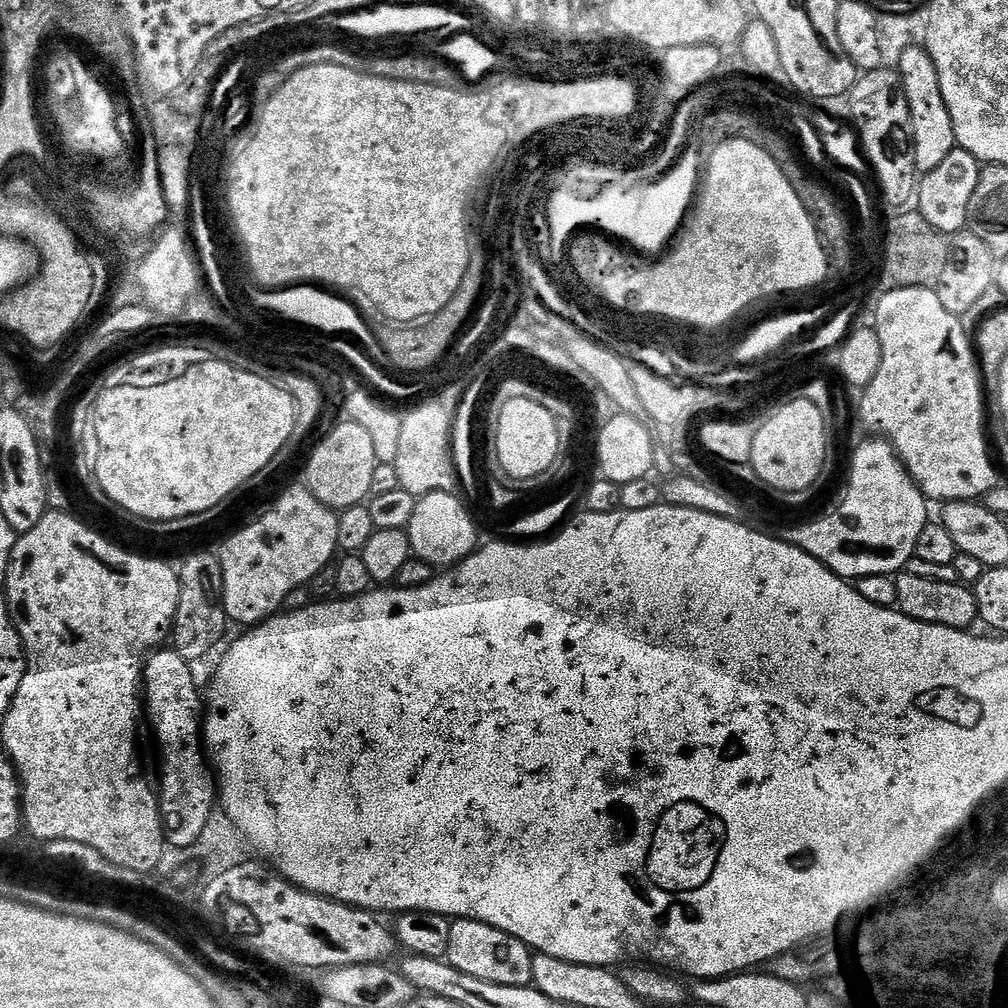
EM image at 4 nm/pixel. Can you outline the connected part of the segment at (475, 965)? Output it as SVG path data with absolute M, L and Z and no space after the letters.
M452 920L450 926L450 950L447 963L454 966L454 970L462 970L462 974L471 974L474 978L482 978L482 982L494 982L498 986L526 986L532 984L534 966L532 965L532 949L527 948L514 934L506 934L506 930L498 930L486 922L477 920Z

